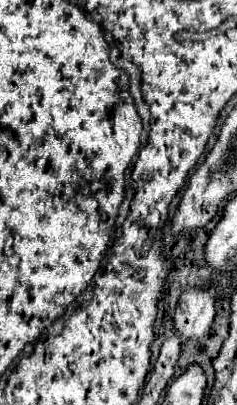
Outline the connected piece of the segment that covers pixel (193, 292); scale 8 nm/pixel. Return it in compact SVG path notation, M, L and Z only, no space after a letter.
M187 289L173 315L173 333L181 337L181 343L187 343L191 339L199 339L209 333L209 327L215 317L215 289Z

